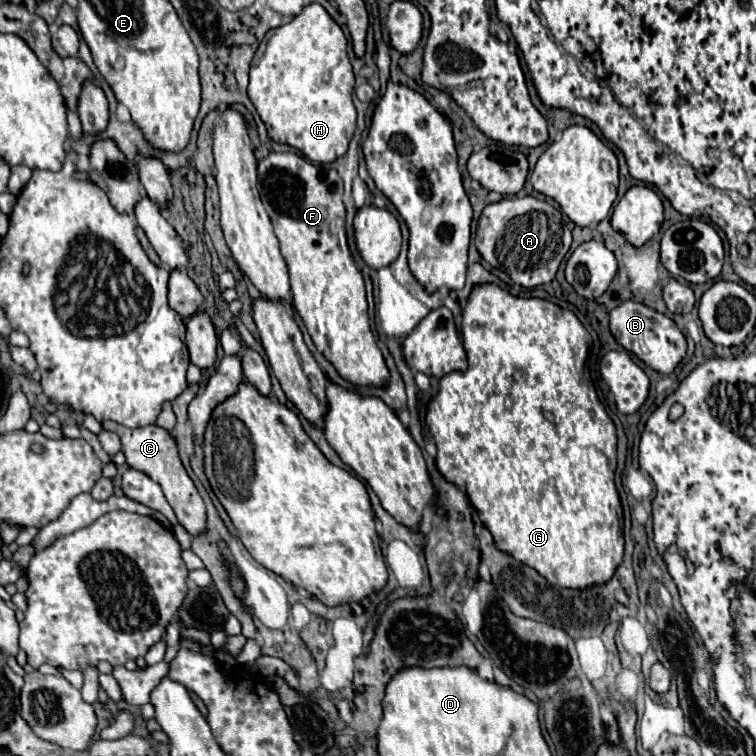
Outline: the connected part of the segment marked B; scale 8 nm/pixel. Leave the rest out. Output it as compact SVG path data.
M626 300L610 312L610 332L620 346L636 354L646 366L650 366L660 374L674 372L674 368L680 364L680 360L686 356L688 350L686 336L674 324L672 318L634 300Z

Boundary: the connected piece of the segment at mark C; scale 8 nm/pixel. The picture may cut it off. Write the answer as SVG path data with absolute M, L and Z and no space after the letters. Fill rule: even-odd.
M104 422L102 426L120 436L122 450L126 454L128 466L146 472L154 482L158 482L162 486L166 500L170 502L172 510L178 516L178 522L188 530L188 534L190 536L206 534L206 506L204 506L204 500L200 498L194 482L186 474L172 436L164 428L158 428L156 424L142 426L142 428L126 428L126 426L120 426L116 422Z

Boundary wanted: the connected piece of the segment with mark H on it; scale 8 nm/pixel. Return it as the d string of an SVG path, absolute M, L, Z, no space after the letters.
M314 2L304 6L302 12L292 18L292 22L268 30L252 60L248 96L266 124L268 136L274 142L300 150L312 162L328 164L340 158L348 150L356 130L356 108L352 104L354 72L346 48L348 42L340 26L330 18L324 6Z

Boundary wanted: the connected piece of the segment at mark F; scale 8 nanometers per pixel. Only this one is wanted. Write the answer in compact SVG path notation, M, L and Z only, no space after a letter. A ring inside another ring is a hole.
M270 152L270 156L258 162L258 186L260 186L262 200L266 204L268 216L274 224L274 234L280 242L282 256L288 264L290 286L294 292L294 308L304 320L308 334L312 342L316 344L318 352L322 352L326 360L338 370L338 374L352 386L370 384L376 388L384 388L390 380L390 372L372 336L364 278L360 270L356 268L350 246L348 246L346 208L342 202L342 196L344 196L342 178L338 176L334 168L316 166L298 154Z

